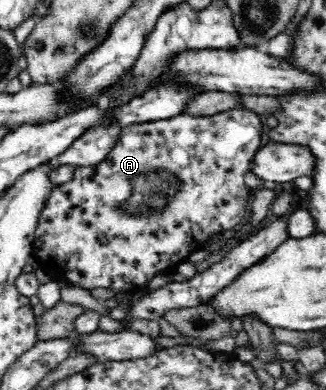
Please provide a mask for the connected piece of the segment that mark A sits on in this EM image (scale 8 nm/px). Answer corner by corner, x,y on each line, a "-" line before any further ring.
243,108
223,110
221,113
211,116
203,115
195,117
191,114
179,114
169,119
143,122
121,128
118,141
113,146
107,158
100,163
88,166
75,166
71,181
56,185
51,192
47,205
43,208
40,223
36,229
36,241
34,242
33,256
38,261
40,268
48,273
52,280
69,282
81,289
95,289
105,287
114,292
124,291
132,293
145,286
152,277
159,274
174,274
177,266
187,261
189,256
206,246
207,240
214,234
226,229
239,227
243,218
243,209
247,205
247,199
252,197
250,188
245,185
243,175
253,165
255,155
261,147
261,135
263,127
259,114

